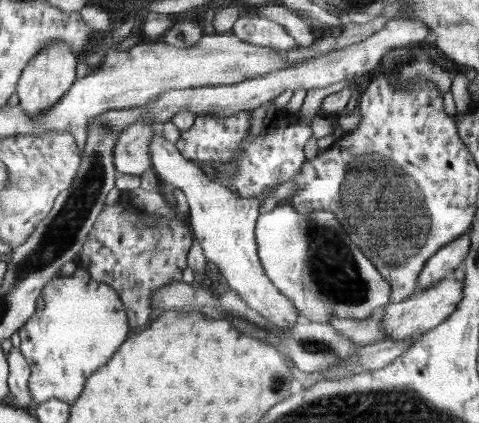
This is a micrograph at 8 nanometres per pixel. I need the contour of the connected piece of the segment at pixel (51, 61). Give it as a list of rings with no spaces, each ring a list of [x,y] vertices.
[[[52,42],[48,44],[39,55],[28,62],[27,69],[21,75],[17,93],[20,104],[30,117],[39,118],[46,110],[55,106],[74,85],[76,78],[76,67],[81,57],[66,42]]]

